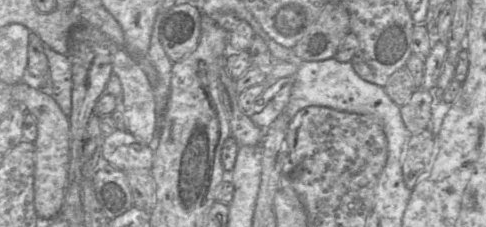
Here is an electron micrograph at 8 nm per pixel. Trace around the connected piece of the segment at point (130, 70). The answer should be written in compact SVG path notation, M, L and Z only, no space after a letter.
M119 47L113 57L113 73L118 76L122 85L122 104L118 104L116 111L123 115L126 130L138 141L148 145L153 139L156 125L155 99L153 86L150 84L145 72L125 49Z

